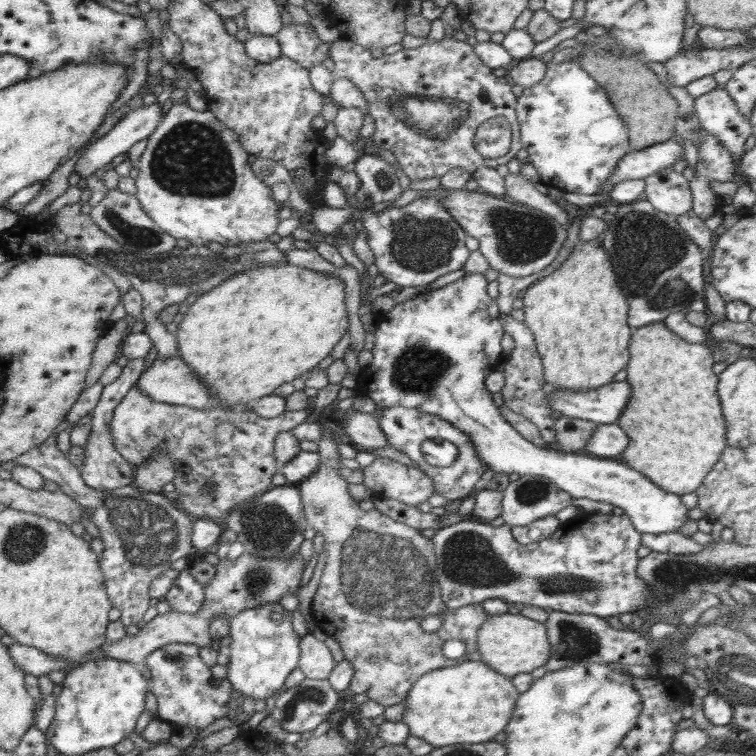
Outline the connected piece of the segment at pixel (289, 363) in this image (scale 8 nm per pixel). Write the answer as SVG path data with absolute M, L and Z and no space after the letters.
M285 261L278 266L255 266L200 295L177 326L179 357L205 382L209 392L226 404L258 400L284 382L292 382L326 358L348 331L345 284L336 274L300 268Z

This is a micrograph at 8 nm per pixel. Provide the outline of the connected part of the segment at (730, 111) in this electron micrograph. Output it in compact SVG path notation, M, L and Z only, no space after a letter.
M714 89L695 99L695 113L701 128L713 134L730 152L736 163L744 153L744 143L754 134L754 126L738 110L724 89Z

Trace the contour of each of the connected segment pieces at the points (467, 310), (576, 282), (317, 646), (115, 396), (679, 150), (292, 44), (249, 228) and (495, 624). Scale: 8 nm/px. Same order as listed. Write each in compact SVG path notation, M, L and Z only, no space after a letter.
M466 273L462 278L452 282L452 284L446 284L438 290L426 292L426 294L420 294L412 300L406 300L394 306L392 310L378 315L375 329L375 343L371 350L373 354L372 362L368 366L362 367L358 377L358 389L357 392L362 392L366 396L369 396L374 400L377 408L392 408L394 406L403 406L404 408L419 408L422 412L439 416L442 420L453 424L454 427L460 429L462 433L466 433L470 437L470 441L473 442L474 448L478 453L481 463L485 468L491 468L495 474L507 474L510 475L513 472L519 475L532 475L532 476L545 476L552 484L555 484L560 490L568 492L573 498L589 498L590 500L597 500L598 502L610 502L613 506L622 508L623 513L632 521L634 528L638 532L644 534L658 534L669 533L672 531L680 530L680 527L689 518L686 506L680 501L680 496L673 492L666 492L658 485L655 485L647 476L640 474L636 469L630 468L624 464L621 459L604 459L601 457L589 457L588 455L576 455L575 453L564 453L562 451L555 451L554 449L546 447L538 447L531 442L526 441L516 430L504 419L500 413L500 408L494 405L492 401L492 393L486 388L485 378L494 371L500 370L502 364L504 364L504 353L500 346L500 340L503 335L503 324L500 322L499 316L501 310L497 306L496 299L490 298L487 294L488 280L482 273Z
M595 240L574 247L565 261L556 263L544 278L534 282L521 297L524 301L524 324L532 331L538 354L543 362L548 386L568 391L590 390L613 381L614 375L630 360L629 305L616 284L607 249Z
M308 634L300 640L300 660L298 668L304 673L305 678L314 680L328 680L336 662L332 653L322 640Z
M145 358L130 359L123 367L120 376L111 384L103 386L101 397L91 412L90 437L88 437L87 445L84 448L85 461L80 469L84 482L96 490L114 490L121 486L128 486L133 482L134 467L125 458L122 458L122 455L114 448L109 424L114 409L120 404L130 388L135 386L139 376L143 373L144 363Z
M670 139L653 144L650 148L644 148L644 150L632 150L618 162L616 172L612 174L608 184L604 188L600 188L599 194L609 195L614 186L623 181L646 179L648 176L666 168L674 170L675 163L680 159L686 160L684 149Z
M285 24L274 37L280 43L281 53L295 60L302 68L310 69L323 64L329 57L331 44L320 40L310 25Z
M179 102L161 118L148 137L147 148L136 164L139 170L135 179L136 199L143 212L175 240L186 238L192 245L198 246L218 242L223 247L268 240L268 237L276 233L281 222L278 212L285 205L274 202L271 187L254 176L248 157L236 133L220 122L212 112L208 109L194 110L186 103Z
M521 614L488 615L477 638L481 662L508 678L518 674L531 674L535 669L545 667L552 656L546 626Z

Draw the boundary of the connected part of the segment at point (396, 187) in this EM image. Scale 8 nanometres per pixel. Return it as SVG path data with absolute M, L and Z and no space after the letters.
M362 154L354 164L354 171L360 180L356 197L356 209L371 208L373 205L393 203L401 197L399 178L395 168L375 155Z

